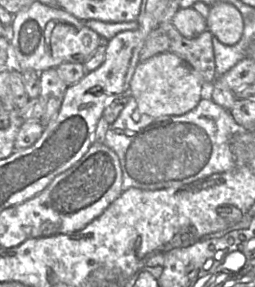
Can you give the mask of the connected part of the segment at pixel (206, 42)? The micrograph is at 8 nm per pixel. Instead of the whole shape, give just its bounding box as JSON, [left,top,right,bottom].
[140,23,218,89]

